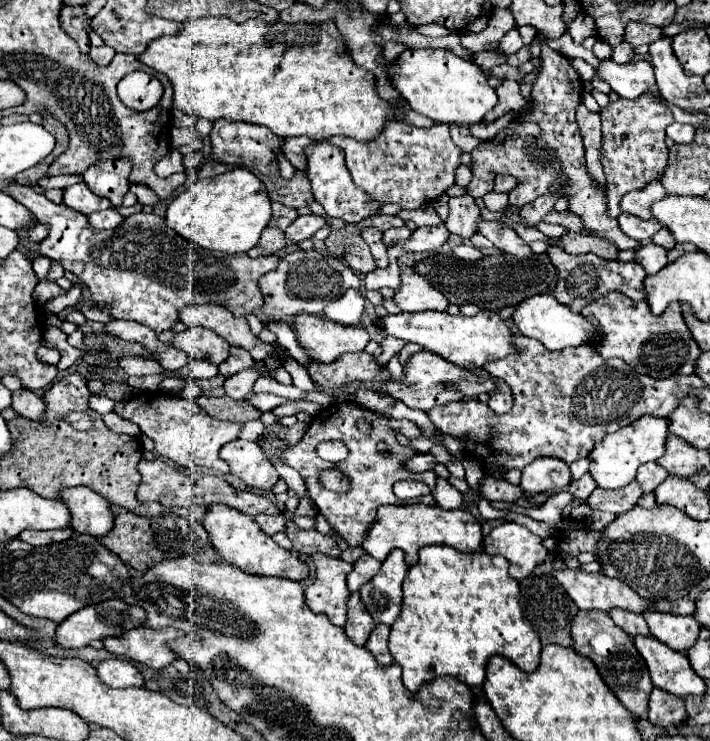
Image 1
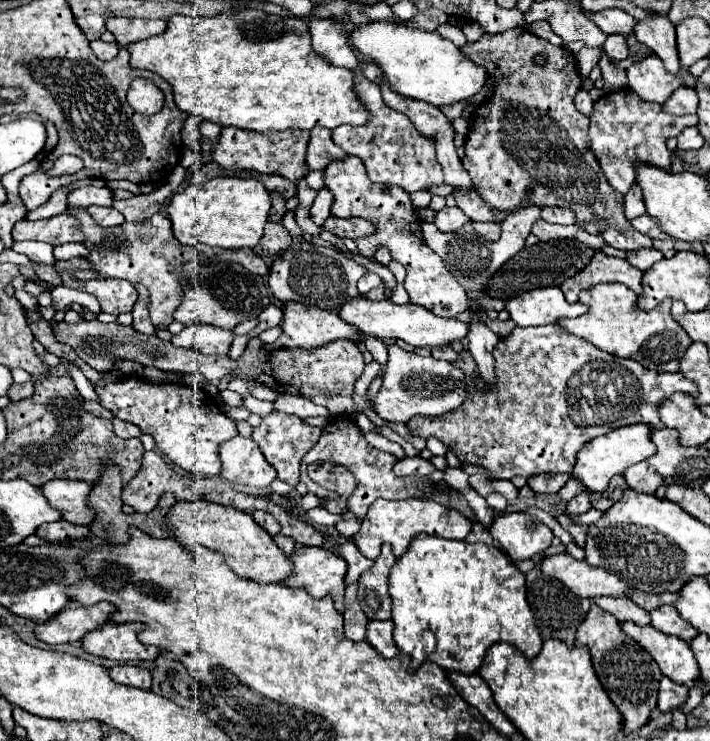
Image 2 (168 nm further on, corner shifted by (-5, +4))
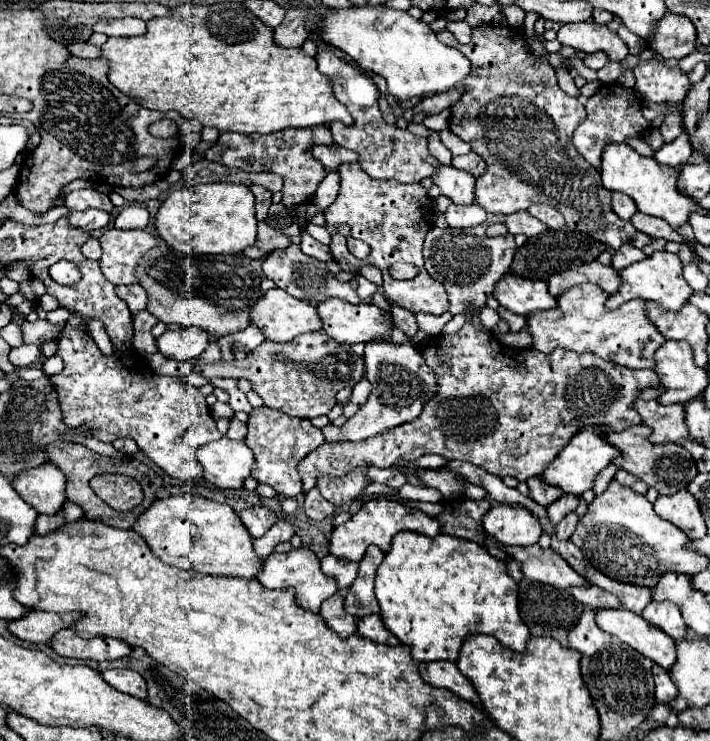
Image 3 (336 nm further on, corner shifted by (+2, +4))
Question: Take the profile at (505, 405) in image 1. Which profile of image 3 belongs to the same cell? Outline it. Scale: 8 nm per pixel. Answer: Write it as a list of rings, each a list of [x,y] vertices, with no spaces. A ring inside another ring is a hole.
[[[430,228],[424,240],[424,260],[426,270],[434,280],[440,280],[448,292],[450,298],[450,312],[452,314],[466,314],[466,310],[472,306],[474,312],[470,316],[470,322],[478,328],[480,322],[480,310],[486,304],[486,300],[492,296],[496,282],[508,272],[512,258],[516,252],[516,242],[512,234],[488,238],[484,232],[480,234],[478,228],[458,230],[458,228]]]

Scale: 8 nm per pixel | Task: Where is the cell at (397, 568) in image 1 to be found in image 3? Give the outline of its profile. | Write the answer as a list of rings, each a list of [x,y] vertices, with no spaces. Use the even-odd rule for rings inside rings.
[[[370,546],[366,550],[366,556],[360,560],[358,576],[352,582],[344,602],[346,612],[350,612],[356,618],[380,614],[380,606],[374,596],[374,578],[376,578],[376,568],[380,566],[382,560],[384,560],[384,554],[374,546]]]

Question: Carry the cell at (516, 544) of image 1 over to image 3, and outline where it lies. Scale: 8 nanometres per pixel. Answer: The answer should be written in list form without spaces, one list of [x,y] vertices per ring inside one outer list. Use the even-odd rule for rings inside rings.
[[[494,506],[482,518],[482,526],[504,546],[532,546],[542,536],[538,518],[522,506]]]

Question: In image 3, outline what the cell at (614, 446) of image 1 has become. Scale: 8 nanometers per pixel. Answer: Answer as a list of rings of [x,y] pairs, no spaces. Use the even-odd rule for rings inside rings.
[[[586,428],[586,432],[578,432],[578,436],[574,436],[574,440],[570,440],[570,444],[562,450],[562,454],[558,454],[558,460],[554,460],[554,464],[550,464],[544,472],[542,478],[548,484],[554,484],[558,488],[562,488],[562,492],[568,494],[584,494],[588,490],[594,488],[594,480],[596,476],[614,462],[614,458],[622,456],[622,452],[618,452],[616,446],[612,446],[606,440],[606,432],[600,428]]]

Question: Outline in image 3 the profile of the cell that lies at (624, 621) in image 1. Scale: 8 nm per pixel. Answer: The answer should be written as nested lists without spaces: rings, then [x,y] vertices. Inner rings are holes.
[[[590,586],[590,588],[570,588],[572,596],[580,600],[586,608],[592,608],[594,612],[604,610],[604,608],[620,608],[620,600],[614,594],[602,592],[602,588]]]

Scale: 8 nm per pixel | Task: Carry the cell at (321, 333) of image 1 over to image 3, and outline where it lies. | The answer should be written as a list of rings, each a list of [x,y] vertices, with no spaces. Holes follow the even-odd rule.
[[[280,288],[268,290],[254,306],[254,326],[274,342],[290,342],[298,334],[322,330],[316,308]]]

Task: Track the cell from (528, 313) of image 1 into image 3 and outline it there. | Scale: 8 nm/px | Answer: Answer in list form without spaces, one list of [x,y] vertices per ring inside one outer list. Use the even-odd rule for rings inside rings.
[[[504,274],[496,284],[494,298],[506,310],[528,318],[536,310],[550,310],[558,306],[558,300],[548,292],[548,284],[542,280],[526,280],[512,274]]]

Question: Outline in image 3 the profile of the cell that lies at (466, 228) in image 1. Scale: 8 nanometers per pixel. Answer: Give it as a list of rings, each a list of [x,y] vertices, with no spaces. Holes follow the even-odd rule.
[[[430,130],[430,134],[428,134],[426,140],[428,140],[428,152],[430,152],[436,160],[440,160],[440,164],[450,166],[450,158],[452,158],[452,154],[450,154],[450,150],[442,144],[442,140],[440,140],[440,132]]]

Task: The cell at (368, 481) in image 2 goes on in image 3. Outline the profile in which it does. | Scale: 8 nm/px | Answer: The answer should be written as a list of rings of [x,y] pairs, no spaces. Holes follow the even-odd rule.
[[[362,464],[362,466],[354,468],[352,472],[344,474],[342,478],[340,478],[340,476],[322,474],[322,476],[318,476],[318,480],[316,480],[316,488],[318,488],[320,494],[322,494],[328,502],[332,502],[334,506],[338,506],[338,508],[348,506],[348,504],[352,504],[354,500],[360,500],[364,488],[370,484],[370,478],[366,476],[366,470],[368,470],[368,468],[370,468],[368,464]]]

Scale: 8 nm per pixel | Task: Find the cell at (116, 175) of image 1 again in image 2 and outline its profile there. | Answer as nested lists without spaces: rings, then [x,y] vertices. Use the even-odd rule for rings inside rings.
[[[181,165],[175,166],[171,171],[165,185],[157,188],[149,194],[140,194],[129,198],[129,200],[115,200],[115,208],[125,216],[125,222],[141,222],[159,212],[165,200],[170,199],[173,192],[185,179],[186,169]]]

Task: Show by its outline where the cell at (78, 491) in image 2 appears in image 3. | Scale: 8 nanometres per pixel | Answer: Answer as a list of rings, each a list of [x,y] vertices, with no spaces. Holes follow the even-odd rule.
[[[54,464],[34,468],[34,472],[16,476],[12,482],[18,494],[40,514],[56,514],[66,504],[66,476]]]

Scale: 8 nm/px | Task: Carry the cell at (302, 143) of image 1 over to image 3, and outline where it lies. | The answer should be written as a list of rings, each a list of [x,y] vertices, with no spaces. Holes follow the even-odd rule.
[[[314,144],[312,156],[318,162],[322,162],[326,170],[334,170],[338,168],[338,164],[344,164],[344,162],[356,162],[356,156],[352,150],[346,150],[336,144]]]

